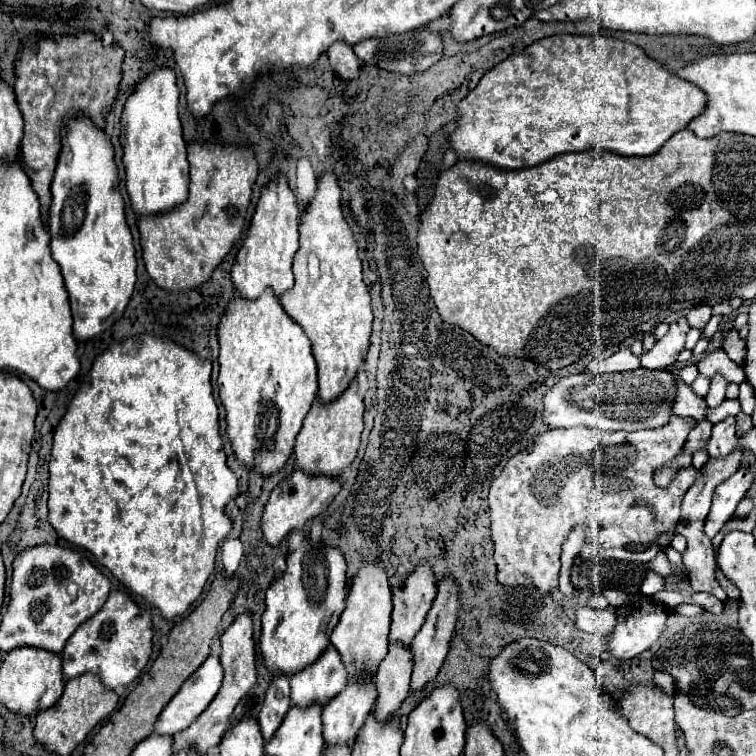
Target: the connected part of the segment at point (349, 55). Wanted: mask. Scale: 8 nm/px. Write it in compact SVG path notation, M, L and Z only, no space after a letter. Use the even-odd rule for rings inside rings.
M336 41L334 45L330 45L330 49L326 51L332 69L342 77L342 79L356 79L358 71L360 71L360 61L356 57L356 53L352 51L352 47L348 47L344 41Z

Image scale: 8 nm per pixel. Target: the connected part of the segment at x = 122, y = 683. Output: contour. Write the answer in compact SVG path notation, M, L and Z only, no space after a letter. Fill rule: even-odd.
M112 591L104 607L84 621L62 651L64 679L78 677L82 673L96 673L108 689L126 687L146 667L152 653L152 617L150 611L142 611L124 591Z

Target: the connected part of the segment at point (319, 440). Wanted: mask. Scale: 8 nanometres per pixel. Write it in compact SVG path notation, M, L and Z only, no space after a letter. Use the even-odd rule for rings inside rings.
M356 379L350 381L348 389L340 397L336 397L336 401L322 403L320 399L316 399L296 437L296 447L294 447L296 467L302 467L308 473L318 473L318 475L334 475L334 473L340 475L354 461L358 453L362 415L364 415L364 401L358 393Z

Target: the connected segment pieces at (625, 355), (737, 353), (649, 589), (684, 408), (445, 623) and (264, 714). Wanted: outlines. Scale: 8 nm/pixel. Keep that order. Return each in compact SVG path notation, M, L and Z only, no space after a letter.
M622 349L620 353L614 353L610 359L594 359L586 369L590 373L622 373L622 371L634 371L640 367L640 357L636 357L630 349Z
M732 329L726 339L724 339L724 351L726 355L736 361L738 365L744 365L744 359L746 359L746 343L738 337L738 331Z
M648 572L640 587L641 592L648 597L652 597L654 593L663 590L665 579L655 572Z
M676 377L676 401L674 401L674 415L680 417L692 417L694 421L704 421L706 419L706 401L698 397L690 385L686 385L682 379Z
M446 575L442 577L440 585L438 585L438 595L434 599L432 609L428 611L428 617L422 625L422 629L416 633L410 649L414 653L414 671L412 671L412 689L414 691L422 691L424 685L428 681L432 681L436 677L436 673L440 671L448 649L450 649L450 639L454 635L454 625L458 619L458 611L460 611L460 593L458 593L458 583L454 581L454 577Z
M276 675L270 681L270 687L264 697L264 705L258 713L258 723L264 741L270 741L276 729L280 727L284 715L290 709L290 677Z

